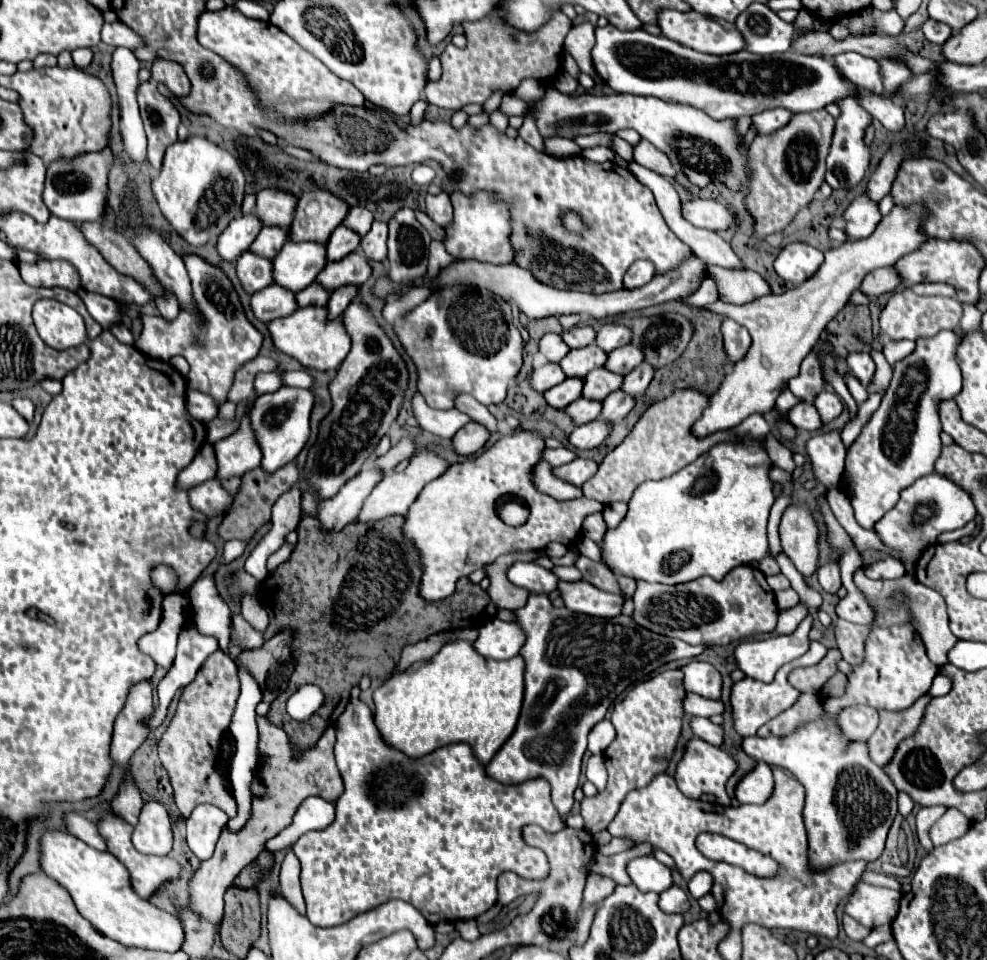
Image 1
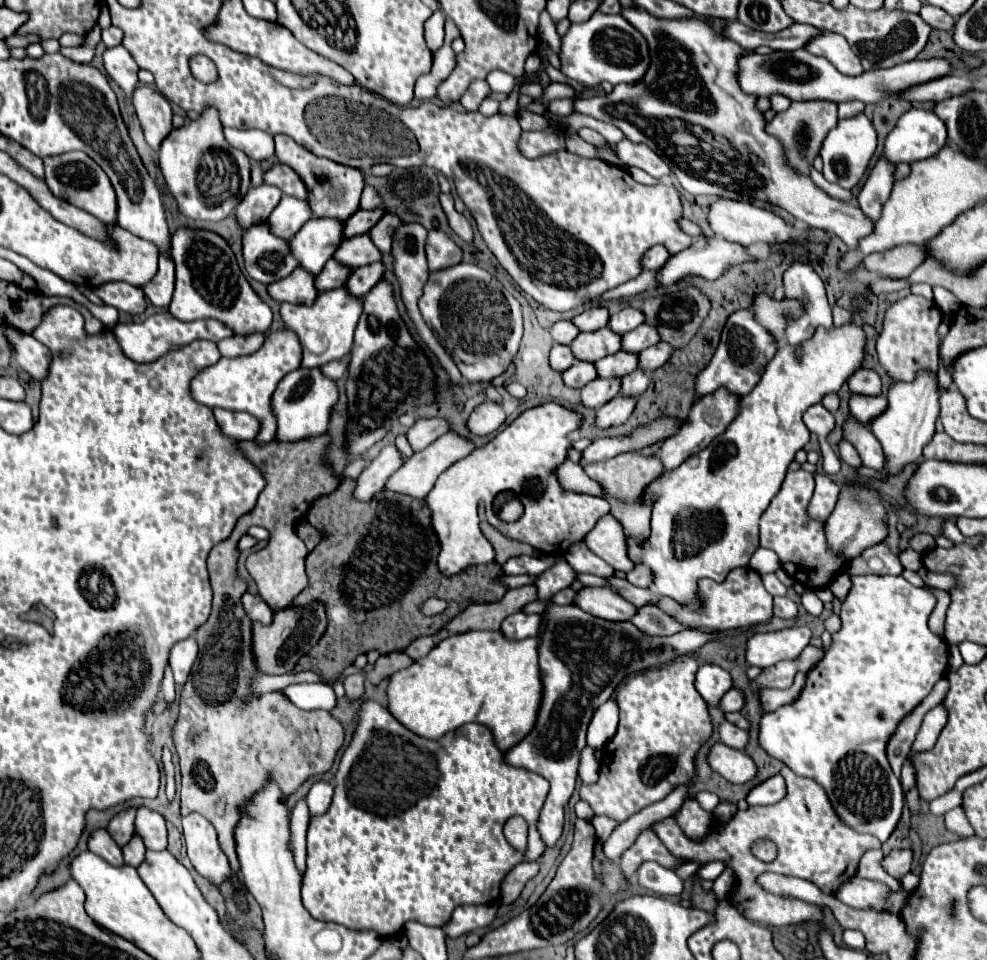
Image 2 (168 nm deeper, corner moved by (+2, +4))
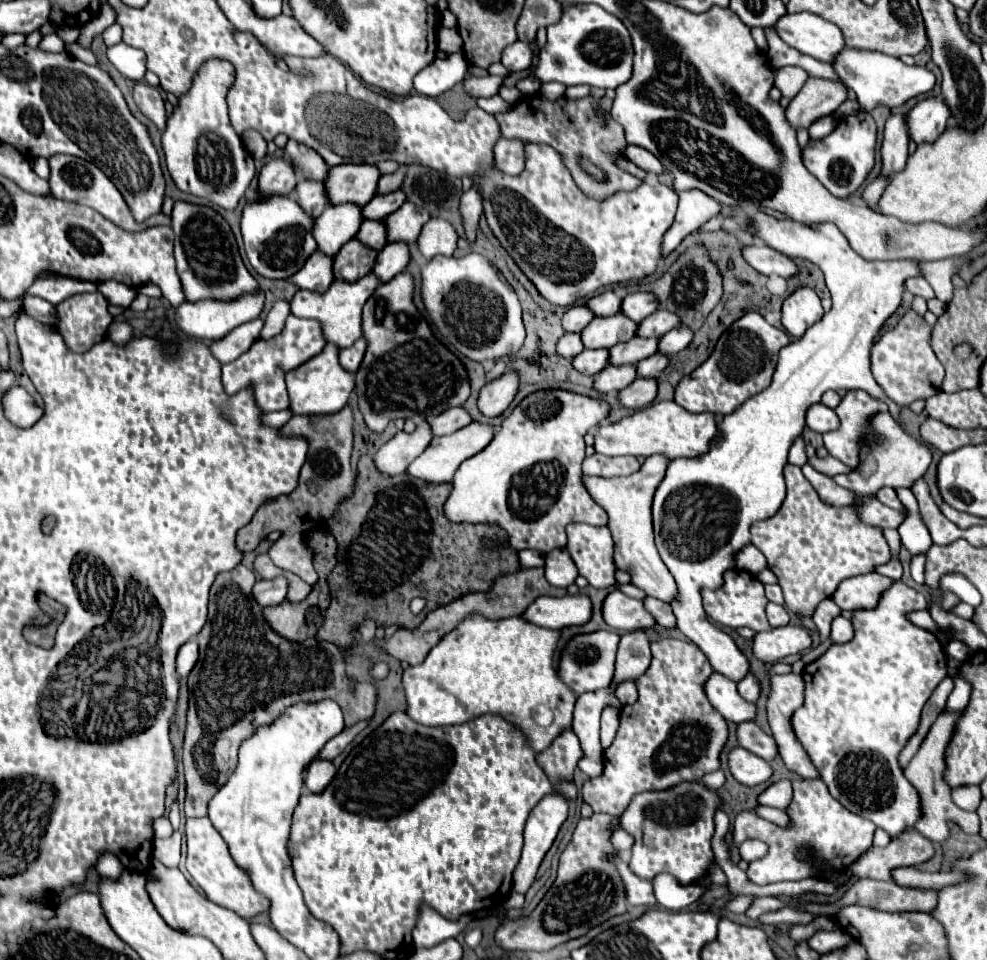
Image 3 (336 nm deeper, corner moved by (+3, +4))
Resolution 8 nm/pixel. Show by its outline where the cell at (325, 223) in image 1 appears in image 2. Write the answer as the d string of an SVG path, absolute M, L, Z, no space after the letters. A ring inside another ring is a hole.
M276 134L276 158L288 166L292 166L296 172L300 172L300 178L308 184L308 202L312 206L314 216L318 218L336 218L346 222L348 216L352 216L360 206L360 196L364 190L364 174L358 168L350 168L338 162L332 162L328 158L318 158L300 144L296 144L286 134Z

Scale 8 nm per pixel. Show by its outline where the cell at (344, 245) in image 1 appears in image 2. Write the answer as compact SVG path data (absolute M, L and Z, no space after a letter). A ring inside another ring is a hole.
M374 208L374 210L358 210L354 216L348 218L344 224L344 236L358 236L370 232L370 228L384 216L384 208Z

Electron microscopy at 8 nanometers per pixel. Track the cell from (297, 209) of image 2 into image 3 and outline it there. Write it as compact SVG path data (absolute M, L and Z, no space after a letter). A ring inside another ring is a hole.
M299 180L299 184L295 186L295 200L297 200L297 204L301 204L303 212L307 212L311 218L321 216L321 212L327 206L323 182Z

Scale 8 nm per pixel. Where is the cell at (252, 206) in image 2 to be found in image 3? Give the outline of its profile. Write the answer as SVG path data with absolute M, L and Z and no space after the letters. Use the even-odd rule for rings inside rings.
M285 158L269 160L259 172L257 196L291 196L297 184L293 166Z

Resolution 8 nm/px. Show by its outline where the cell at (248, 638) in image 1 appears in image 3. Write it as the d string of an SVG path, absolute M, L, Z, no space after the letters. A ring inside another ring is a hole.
M285 578L259 580L253 586L253 594L255 594L255 600L261 608L281 604L285 600L285 594L287 594L287 580Z

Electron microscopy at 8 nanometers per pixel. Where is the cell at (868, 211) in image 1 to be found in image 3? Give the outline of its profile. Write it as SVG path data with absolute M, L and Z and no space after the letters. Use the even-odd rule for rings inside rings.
M895 114L885 124L885 138L881 144L881 174L887 178L895 168L905 168L907 162L907 132L903 124L903 114Z

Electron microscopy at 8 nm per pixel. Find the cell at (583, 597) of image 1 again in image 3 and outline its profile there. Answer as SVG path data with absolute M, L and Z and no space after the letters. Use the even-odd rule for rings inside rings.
M613 590L603 600L603 620L613 628L621 632L651 628L655 624L655 618L647 614L641 600L629 598L619 590Z

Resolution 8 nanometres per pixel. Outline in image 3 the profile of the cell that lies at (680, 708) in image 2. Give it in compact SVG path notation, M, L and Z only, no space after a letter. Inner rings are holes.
M661 638L653 642L651 652L651 666L645 670L645 674L635 678L639 698L635 704L621 708L621 726L617 736L603 752L603 774L587 780L581 788L583 800L593 808L593 812L621 816L637 792L667 790L681 782L701 780L705 774L719 770L719 752L727 742L727 724L723 716L719 716L719 712L709 704L703 692L703 682L713 672L707 656L703 656L695 644L675 638Z

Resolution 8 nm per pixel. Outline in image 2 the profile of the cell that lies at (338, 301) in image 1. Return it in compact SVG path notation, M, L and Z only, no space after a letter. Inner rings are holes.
M376 262L376 264L368 264L368 266L360 266L352 272L346 288L356 294L356 296L364 296L368 294L380 280L384 278L384 264Z

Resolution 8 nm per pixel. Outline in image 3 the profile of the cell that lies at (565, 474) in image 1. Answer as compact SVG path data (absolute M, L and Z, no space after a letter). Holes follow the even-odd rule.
M657 402L635 414L615 422L601 424L595 436L595 452L605 456L651 456L665 454L667 458L691 458L709 450L709 442L717 436L715 414L691 414L675 402Z

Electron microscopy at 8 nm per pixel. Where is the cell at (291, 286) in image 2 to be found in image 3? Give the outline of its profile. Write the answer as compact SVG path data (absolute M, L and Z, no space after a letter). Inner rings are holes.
M313 252L307 262L303 264L303 268L289 278L291 284L295 284L301 290L311 290L311 292L325 292L333 278L333 258L321 254L321 252Z

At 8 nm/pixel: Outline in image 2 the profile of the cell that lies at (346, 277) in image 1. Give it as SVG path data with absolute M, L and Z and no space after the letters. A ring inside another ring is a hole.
M362 234L362 236L352 236L352 238L344 240L340 244L340 248L336 250L334 258L338 258L342 264L348 264L354 270L358 266L374 264L376 260L382 258L382 252L378 250L378 256L376 256L374 242L370 240L368 234Z

